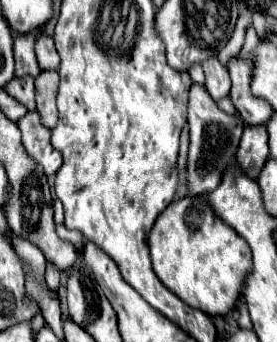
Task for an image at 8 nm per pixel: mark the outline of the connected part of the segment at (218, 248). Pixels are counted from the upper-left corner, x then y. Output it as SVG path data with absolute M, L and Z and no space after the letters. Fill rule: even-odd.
M191 197L171 203L159 215L149 233L149 251L159 281L163 281L165 287L173 291L179 299L183 299L189 307L201 309L211 317L227 315L233 309L235 301L241 295L243 279L251 269L251 249L247 247L247 241L233 227L227 227L227 223L223 223L223 219L219 219L207 203L201 203Z

